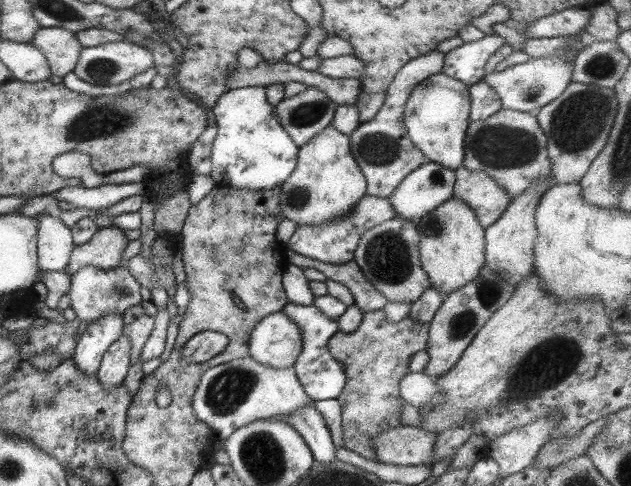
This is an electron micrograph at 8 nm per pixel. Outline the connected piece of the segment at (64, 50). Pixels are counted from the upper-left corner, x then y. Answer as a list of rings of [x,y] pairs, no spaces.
[[[40,27],[30,44],[46,56],[50,74],[60,77],[72,72],[82,49],[75,33],[59,27]]]

